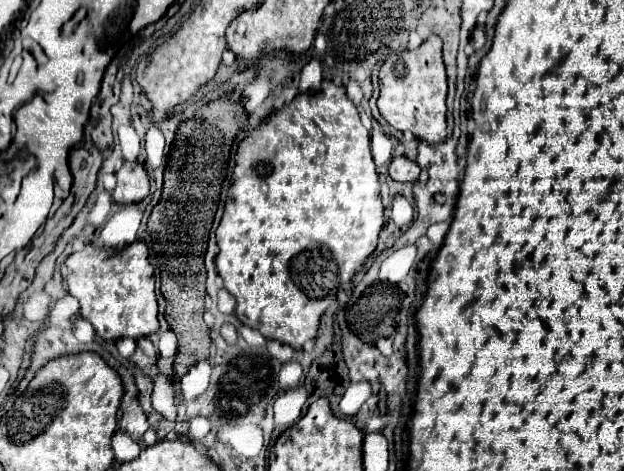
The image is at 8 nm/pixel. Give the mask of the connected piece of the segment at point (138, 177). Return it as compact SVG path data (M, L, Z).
M124 161L122 169L116 173L116 179L118 179L118 183L116 183L116 189L112 191L112 197L120 205L138 203L150 191L148 173L136 161L134 163L132 161Z

